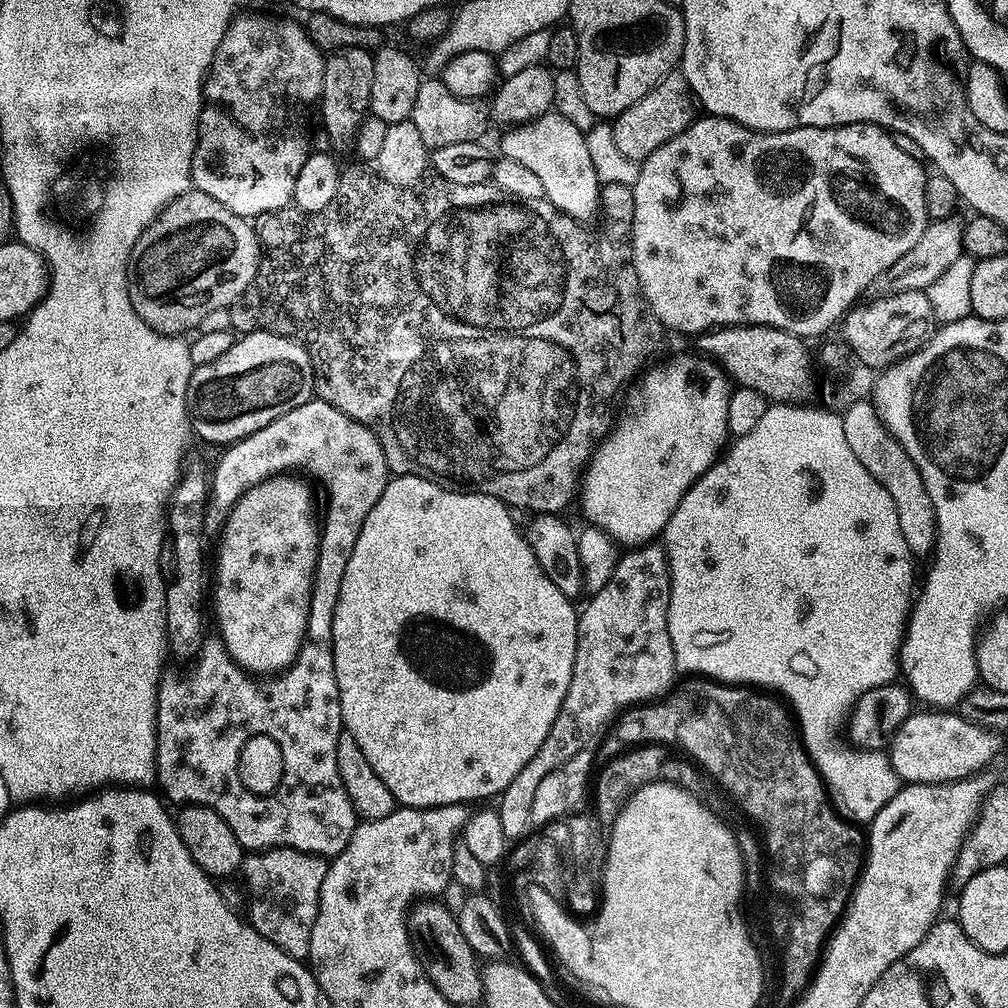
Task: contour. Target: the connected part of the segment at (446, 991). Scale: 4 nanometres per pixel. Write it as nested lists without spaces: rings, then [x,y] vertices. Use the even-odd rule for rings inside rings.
[[[424,898],[417,904],[420,905],[417,908],[415,905],[408,912],[406,919],[408,937],[422,970],[430,978],[438,994],[442,994],[442,998],[446,998],[453,1006],[479,1005],[484,995],[482,968],[477,955],[470,948],[470,943],[466,942],[462,930],[459,929],[457,913],[451,912],[436,898]]]

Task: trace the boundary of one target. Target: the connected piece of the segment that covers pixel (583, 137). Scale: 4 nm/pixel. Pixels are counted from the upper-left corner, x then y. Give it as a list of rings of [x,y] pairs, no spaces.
[[[543,112],[536,120],[527,120],[524,124],[509,127],[508,132],[500,140],[499,155],[506,160],[522,162],[526,170],[530,170],[542,182],[543,199],[549,200],[559,212],[565,212],[575,220],[586,222],[590,216],[596,216],[600,202],[601,182],[598,174],[594,174],[594,162],[590,162],[590,150],[586,150],[589,137],[574,122],[566,122],[557,112]]]

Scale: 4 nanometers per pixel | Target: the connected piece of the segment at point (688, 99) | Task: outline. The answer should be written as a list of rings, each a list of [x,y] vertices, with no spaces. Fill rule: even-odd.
[[[673,70],[662,78],[662,82],[658,82],[658,86],[654,86],[654,90],[650,90],[650,94],[638,98],[638,102],[630,106],[630,110],[626,110],[611,121],[614,142],[618,146],[618,151],[626,154],[626,158],[643,162],[651,152],[658,150],[658,146],[682,134],[682,130],[689,128],[697,116],[696,98],[686,78],[679,71]]]

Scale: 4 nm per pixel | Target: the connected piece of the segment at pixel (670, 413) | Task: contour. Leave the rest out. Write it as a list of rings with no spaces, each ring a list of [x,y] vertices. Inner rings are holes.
[[[704,354],[695,355],[676,356],[673,360],[666,361],[665,364],[653,363],[651,365],[653,368],[649,367],[643,373],[644,381],[641,382],[640,388],[633,390],[632,397],[629,398],[628,405],[625,406],[624,413],[620,416],[620,424],[613,423],[611,425],[610,431],[596,445],[591,459],[583,469],[582,483],[578,488],[578,504],[580,500],[580,508],[584,511],[585,518],[588,519],[585,521],[593,528],[601,528],[617,545],[643,546],[655,541],[663,533],[666,522],[670,522],[670,514],[674,514],[674,510],[678,510],[678,502],[682,502],[682,498],[690,490],[690,486],[694,486],[694,482],[698,482],[702,476],[716,466],[716,461],[721,459],[722,453],[729,443],[730,433],[726,422],[726,410],[730,406],[733,385],[729,381],[727,372],[720,367],[716,360]]]

